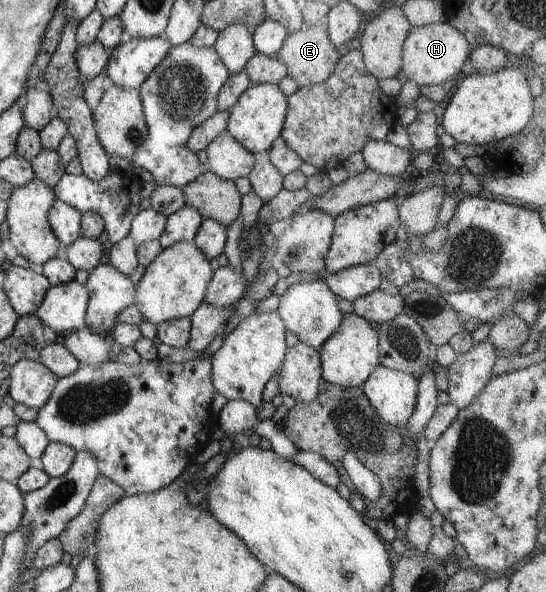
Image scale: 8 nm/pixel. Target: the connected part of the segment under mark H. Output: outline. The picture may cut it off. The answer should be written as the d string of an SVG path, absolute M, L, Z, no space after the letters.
M447 22L412 27L403 45L402 70L408 81L413 81L419 87L443 83L459 73L468 59L470 49L467 39Z

